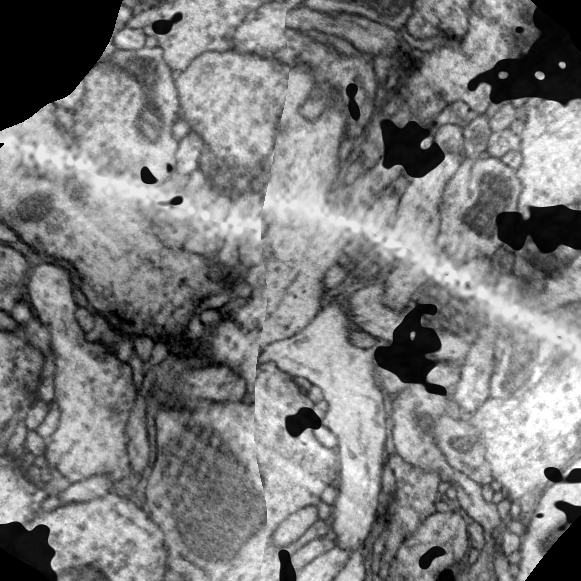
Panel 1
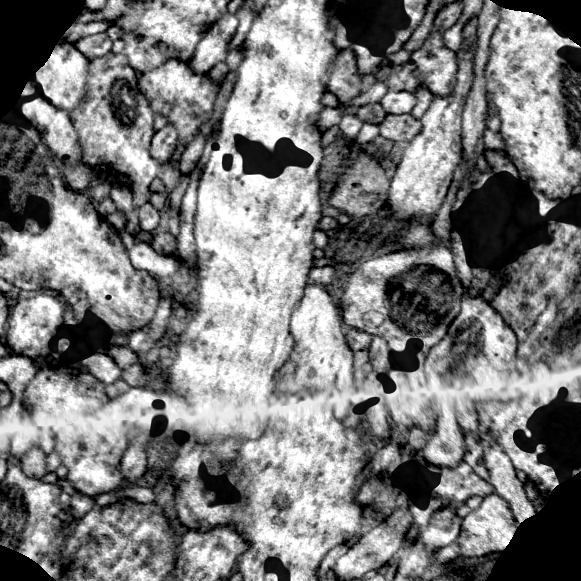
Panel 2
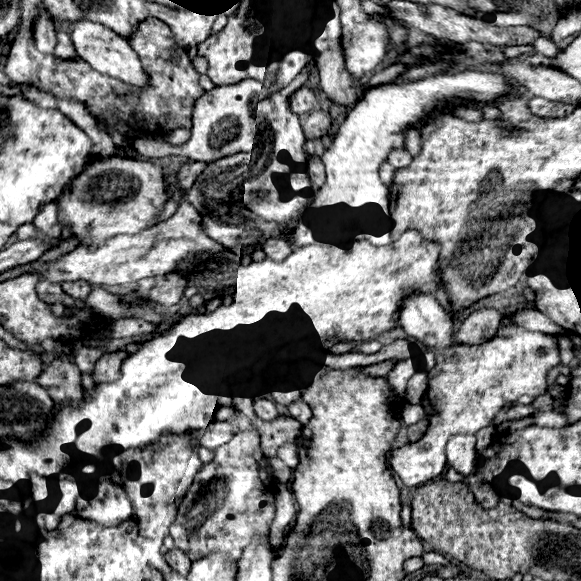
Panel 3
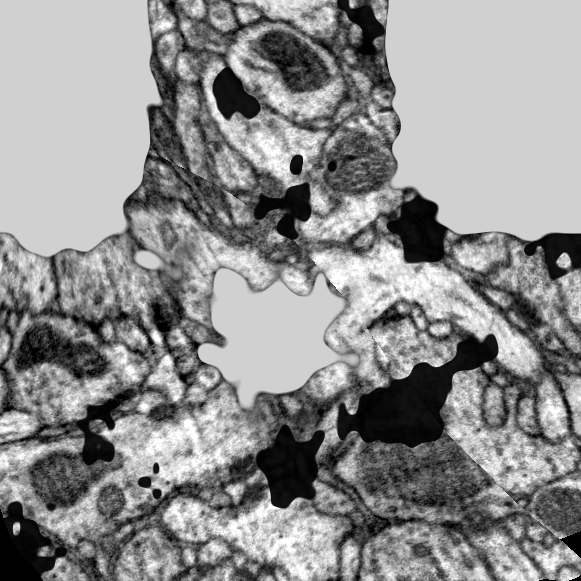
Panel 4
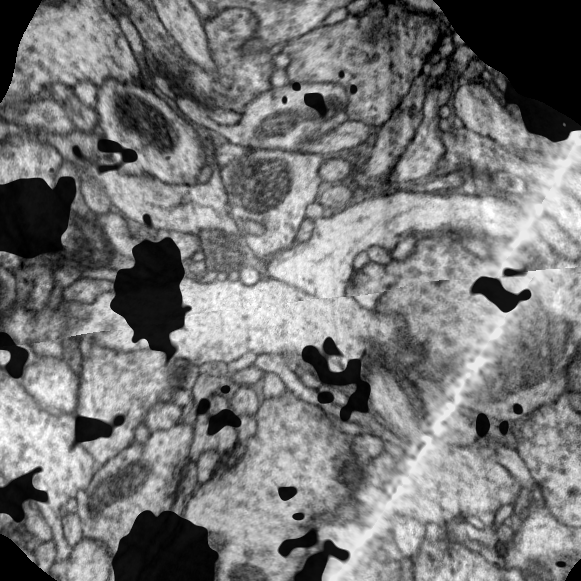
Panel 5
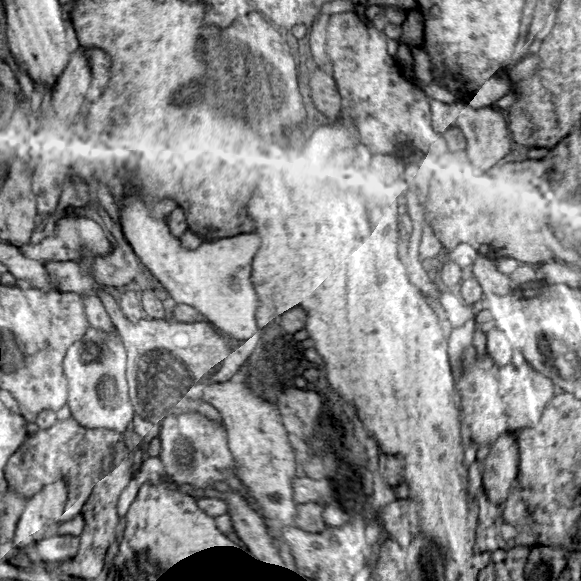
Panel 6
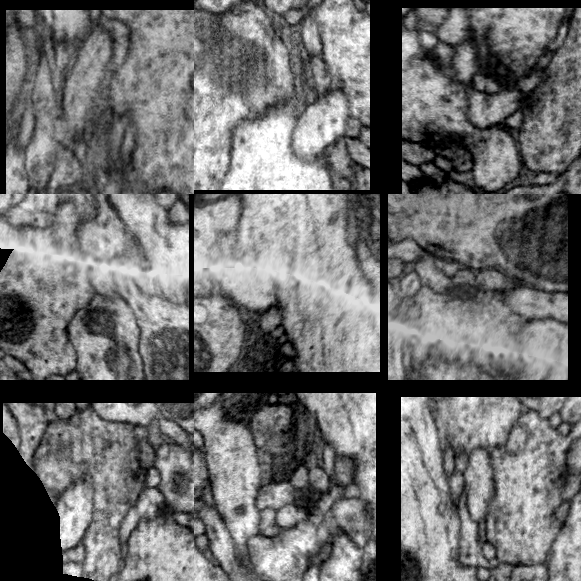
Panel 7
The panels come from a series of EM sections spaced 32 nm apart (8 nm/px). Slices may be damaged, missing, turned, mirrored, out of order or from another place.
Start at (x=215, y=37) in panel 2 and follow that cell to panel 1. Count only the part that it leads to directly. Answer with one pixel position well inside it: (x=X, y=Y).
(x=265, y=28)

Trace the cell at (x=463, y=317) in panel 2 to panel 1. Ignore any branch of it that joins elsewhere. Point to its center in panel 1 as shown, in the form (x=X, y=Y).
(x=526, y=350)

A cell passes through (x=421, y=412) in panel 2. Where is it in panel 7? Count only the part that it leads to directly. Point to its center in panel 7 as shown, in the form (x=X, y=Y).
(x=107, y=237)

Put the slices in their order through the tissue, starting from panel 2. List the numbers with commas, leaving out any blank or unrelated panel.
2, 7, 6, 3, 5, 4, 1

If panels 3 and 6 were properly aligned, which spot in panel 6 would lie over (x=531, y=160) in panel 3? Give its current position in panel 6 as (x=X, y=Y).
(x=167, y=59)

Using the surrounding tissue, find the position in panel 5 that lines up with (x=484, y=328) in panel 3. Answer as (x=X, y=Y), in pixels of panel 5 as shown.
(x=459, y=435)

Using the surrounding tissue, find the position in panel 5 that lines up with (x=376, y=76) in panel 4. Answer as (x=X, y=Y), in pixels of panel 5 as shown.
(x=198, y=98)

